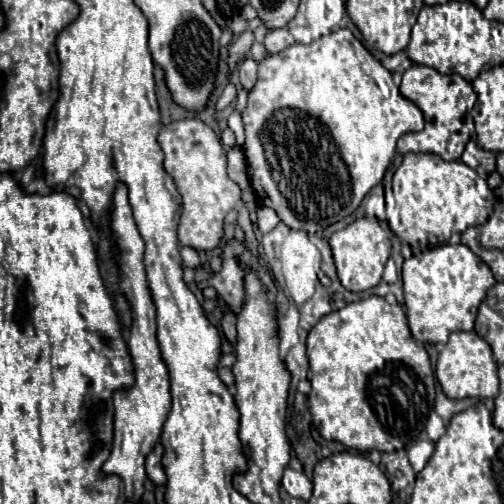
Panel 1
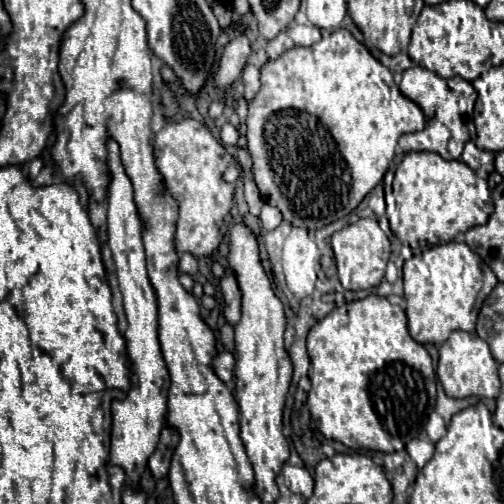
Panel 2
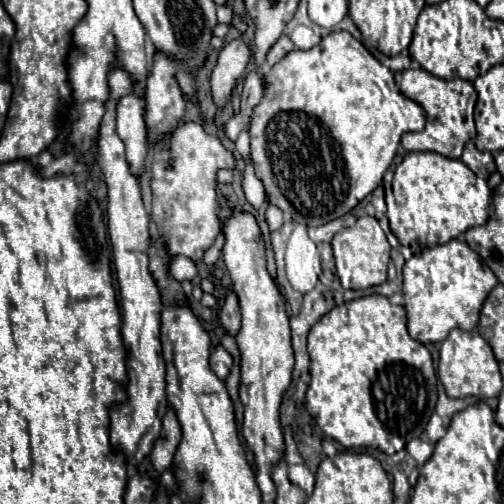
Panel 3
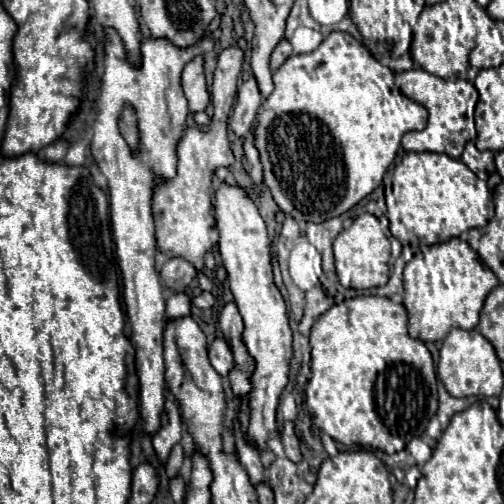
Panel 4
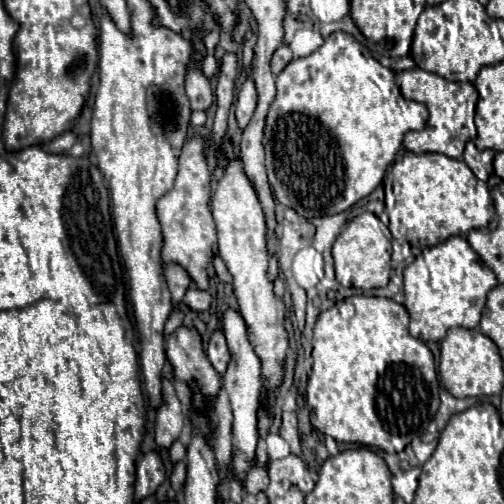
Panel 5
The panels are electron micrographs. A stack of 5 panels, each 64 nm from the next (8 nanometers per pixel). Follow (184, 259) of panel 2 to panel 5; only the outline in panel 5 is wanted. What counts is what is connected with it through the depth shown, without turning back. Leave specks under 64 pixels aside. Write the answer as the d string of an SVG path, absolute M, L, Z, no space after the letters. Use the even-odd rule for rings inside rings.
M166 264L164 266L164 280L166 280L168 288L170 288L174 304L180 304L182 298L184 298L186 288L192 282L192 278L188 276L188 272L180 264Z

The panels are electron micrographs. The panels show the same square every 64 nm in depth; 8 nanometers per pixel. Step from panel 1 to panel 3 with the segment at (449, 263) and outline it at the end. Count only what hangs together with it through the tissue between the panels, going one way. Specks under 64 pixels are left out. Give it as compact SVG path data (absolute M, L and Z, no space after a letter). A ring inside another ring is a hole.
M460 240L424 248L420 254L406 260L402 274L408 332L422 344L444 342L454 328L474 330L488 292L498 284L496 276L484 266L480 256Z

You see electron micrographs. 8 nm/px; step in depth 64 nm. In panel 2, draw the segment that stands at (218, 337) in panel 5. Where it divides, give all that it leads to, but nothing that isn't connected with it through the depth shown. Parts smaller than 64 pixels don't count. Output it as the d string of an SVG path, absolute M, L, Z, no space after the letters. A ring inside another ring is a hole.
M220 352L214 360L214 372L222 382L230 382L232 380L232 370L234 370L234 356L230 352Z

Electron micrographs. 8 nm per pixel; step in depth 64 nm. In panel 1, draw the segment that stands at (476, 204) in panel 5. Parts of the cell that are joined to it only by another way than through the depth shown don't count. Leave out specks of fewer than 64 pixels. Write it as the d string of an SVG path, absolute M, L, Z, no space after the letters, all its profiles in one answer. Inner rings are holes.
M404 154L393 175L392 190L395 203L386 205L387 221L413 253L446 244L452 234L462 234L470 226L485 223L495 201L493 190L476 170L464 162L446 162L436 154Z

